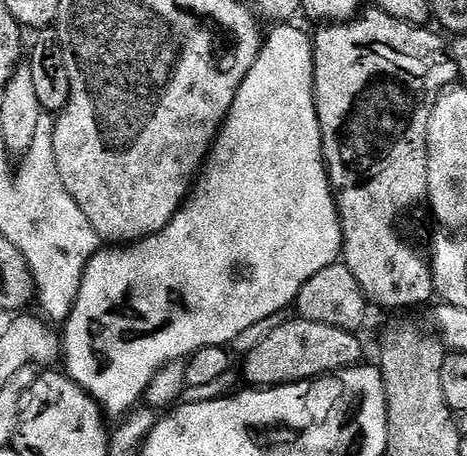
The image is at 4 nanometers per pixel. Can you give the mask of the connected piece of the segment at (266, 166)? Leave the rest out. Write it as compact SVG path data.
M279 22L272 27L275 28L272 32L266 33L257 62L253 70L249 70L245 82L241 82L241 90L237 90L237 98L233 98L233 106L227 115L227 121L219 129L219 134L215 137L215 142L207 153L207 159L193 185L193 191L184 200L179 213L157 234L126 246L104 247L88 262L72 312L61 328L61 356L64 361L67 359L66 375L81 385L99 403L99 407L108 417L127 416L144 399L151 379L167 365L186 361L187 357L202 348L209 346L222 348L230 345L239 334L255 326L257 322L292 307L299 296L301 286L305 286L305 282L309 282L313 274L318 274L320 270L325 270L325 266L340 259L343 250L343 231L339 211L335 205L335 194L331 190L331 180L327 176L327 164L323 161L321 126L315 105L313 66L315 46L312 37L306 36L301 29L294 28L295 26L291 22Z

